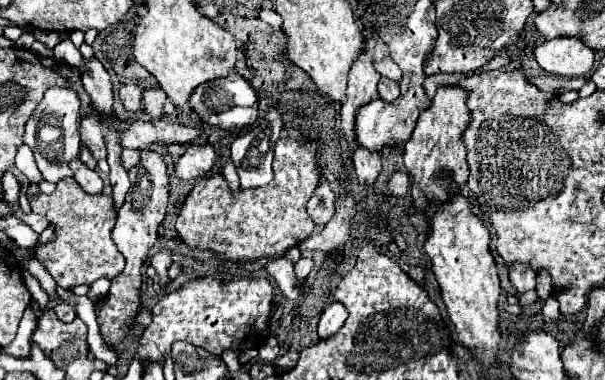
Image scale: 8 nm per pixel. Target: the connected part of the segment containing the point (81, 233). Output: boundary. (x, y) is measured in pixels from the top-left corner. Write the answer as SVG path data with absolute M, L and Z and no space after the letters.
M70 177L60 179L50 195L40 193L36 197L28 197L28 203L32 213L44 215L54 227L56 237L36 247L34 255L60 287L69 289L78 285L90 285L100 277L114 279L122 273L124 255L116 249L112 241L116 213L112 209L110 195L84 193L80 185Z

